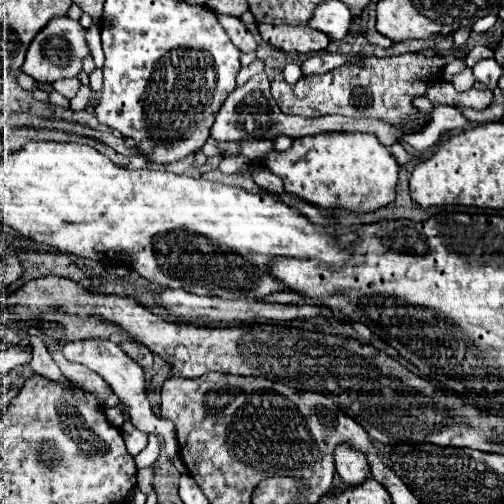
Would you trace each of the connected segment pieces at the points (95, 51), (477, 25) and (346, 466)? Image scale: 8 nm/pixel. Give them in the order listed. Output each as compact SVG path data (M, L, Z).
M93 23L89 29L85 29L85 39L87 39L87 47L95 59L97 67L103 67L103 49L101 49L101 33L99 33L99 25Z
M487 15L482 17L472 25L472 31L478 33L486 32L496 23L497 19L498 17L495 15Z
M345 445L335 449L335 467L337 467L339 477L349 487L357 487L371 477L369 463L367 463L365 455L359 451L353 451L351 447L345 447Z

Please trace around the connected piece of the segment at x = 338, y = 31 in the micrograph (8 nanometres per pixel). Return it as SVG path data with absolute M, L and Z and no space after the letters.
M323 1L321 5L317 5L309 25L313 29L327 33L331 39L339 41L347 35L353 19L355 17L351 9L343 1Z

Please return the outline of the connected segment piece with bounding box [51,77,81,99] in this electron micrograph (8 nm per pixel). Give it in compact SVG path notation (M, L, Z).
M61 79L59 83L53 83L51 87L57 91L57 93L61 93L63 97L67 97L67 99L73 99L75 97L75 93L77 93L77 89L79 89L79 79Z

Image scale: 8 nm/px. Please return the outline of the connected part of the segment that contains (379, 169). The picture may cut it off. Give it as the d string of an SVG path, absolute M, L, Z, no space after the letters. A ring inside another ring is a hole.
M319 133L319 135L307 135L299 137L293 141L291 149L287 151L271 151L265 159L263 165L279 175L285 183L285 193L291 193L295 197L301 197L303 201L319 207L343 207L351 209L355 213L365 213L365 211L375 211L379 207L385 207L395 201L395 187L397 187L397 175L399 175L399 165L391 151L375 139L371 133Z

